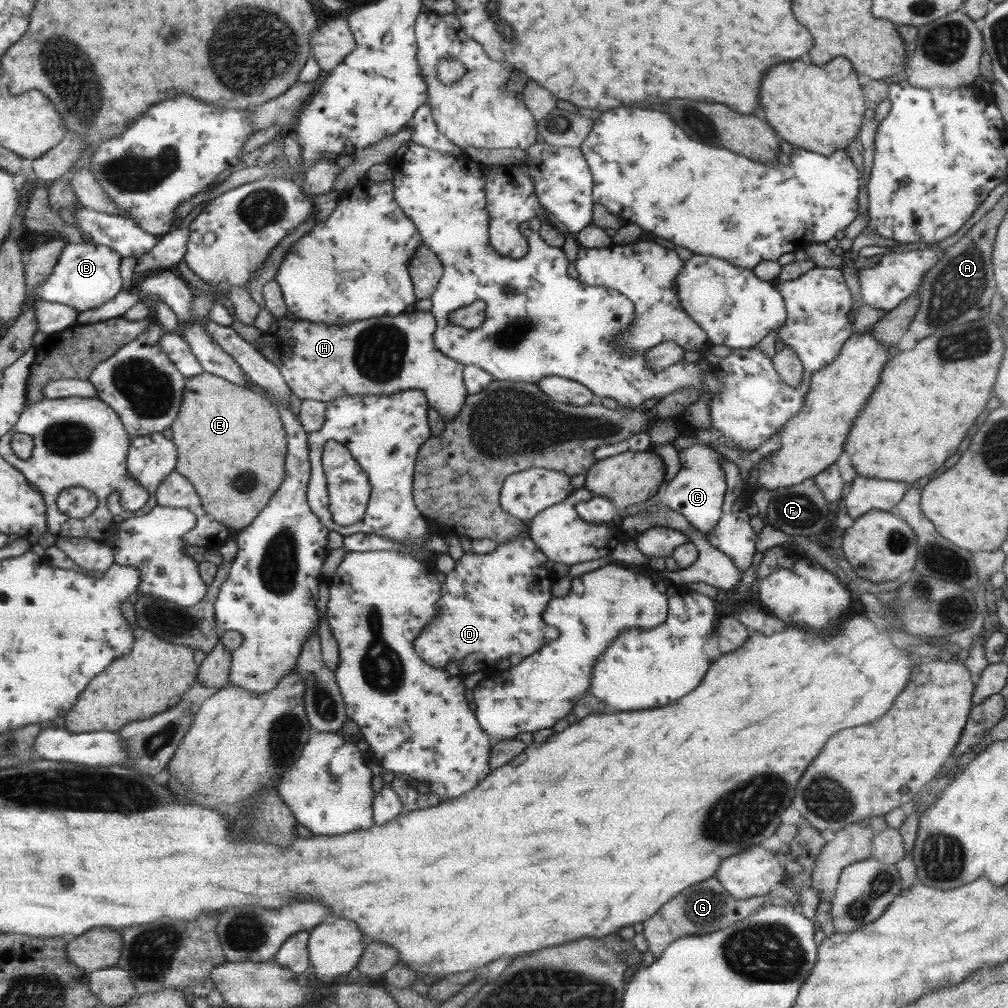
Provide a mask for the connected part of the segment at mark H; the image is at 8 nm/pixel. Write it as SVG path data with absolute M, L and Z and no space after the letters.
M406 310L391 317L372 317L344 326L328 326L304 319L284 320L274 317L269 330L259 338L260 354L276 365L291 388L291 394L301 399L314 399L325 403L345 394L390 395L396 391L421 390L429 402L429 408L436 410L446 421L460 414L468 391L463 381L463 365L448 358L436 348L433 336L437 324L430 311Z

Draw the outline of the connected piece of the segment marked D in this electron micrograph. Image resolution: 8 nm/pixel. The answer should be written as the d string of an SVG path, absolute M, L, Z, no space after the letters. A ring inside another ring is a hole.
M527 528L521 530L514 540L499 544L496 550L488 554L461 557L455 562L454 570L444 578L444 584L441 584L437 616L414 639L416 654L430 666L441 669L450 666L460 674L484 672L488 666L511 654L524 657L534 654L543 644L559 635L557 629L548 626L543 619L543 612L554 597L551 586L558 579L553 569L546 567L546 562L547 555L536 546Z

